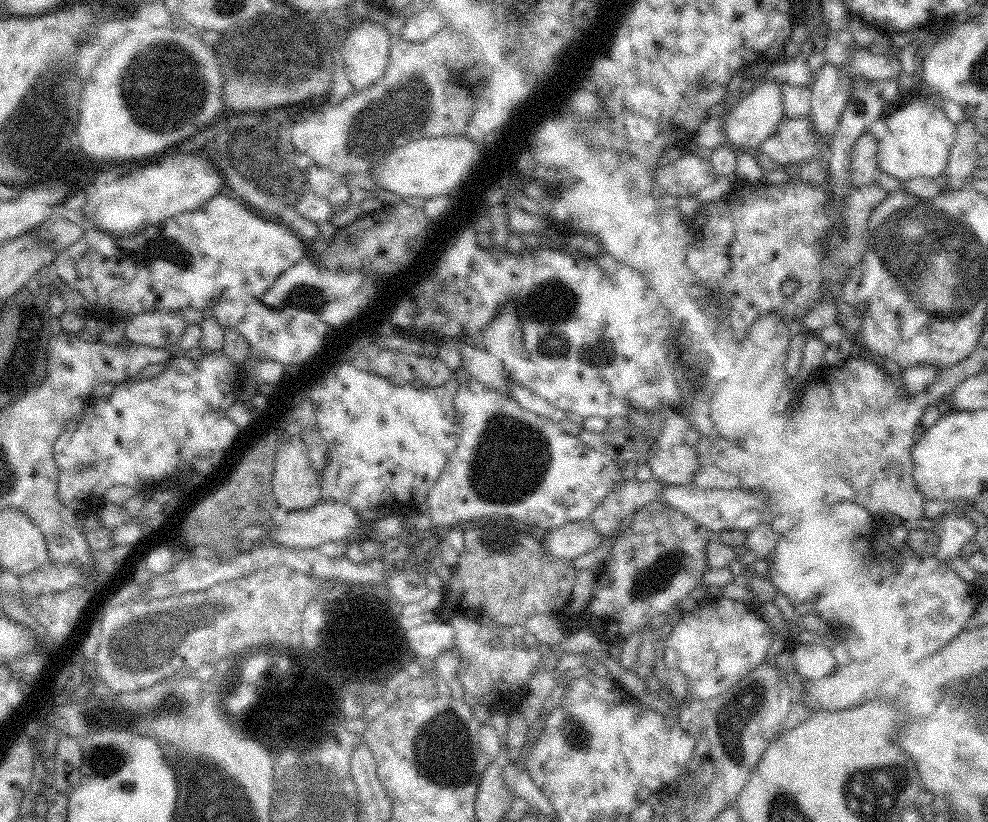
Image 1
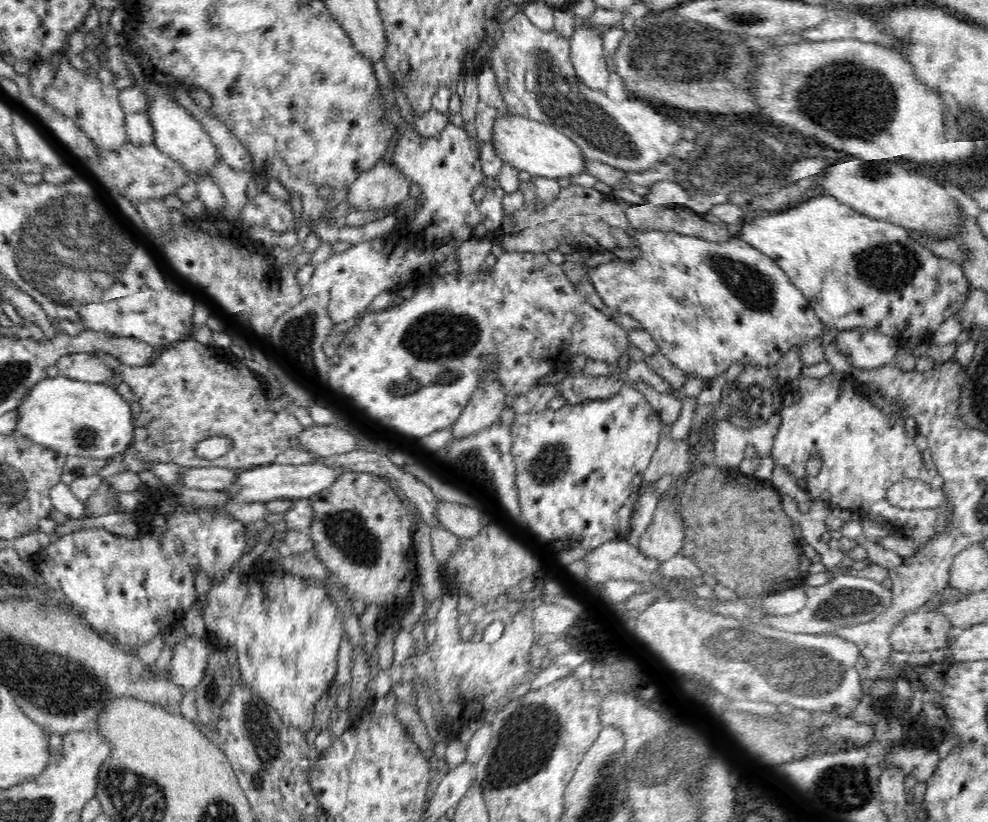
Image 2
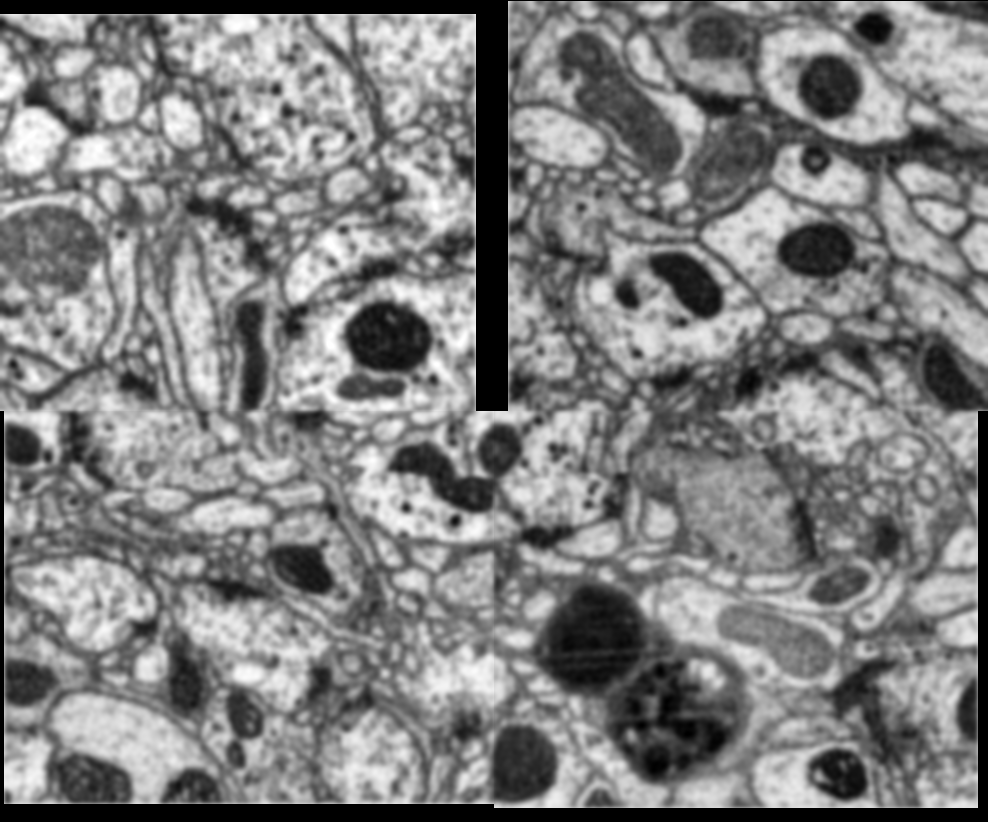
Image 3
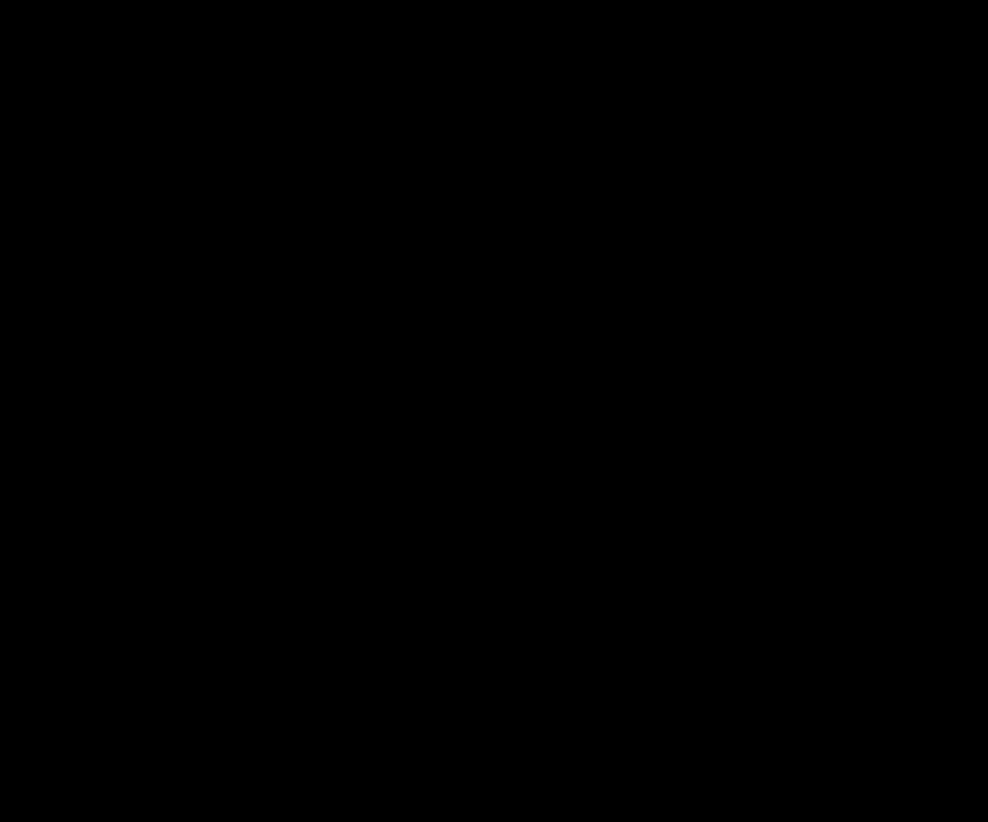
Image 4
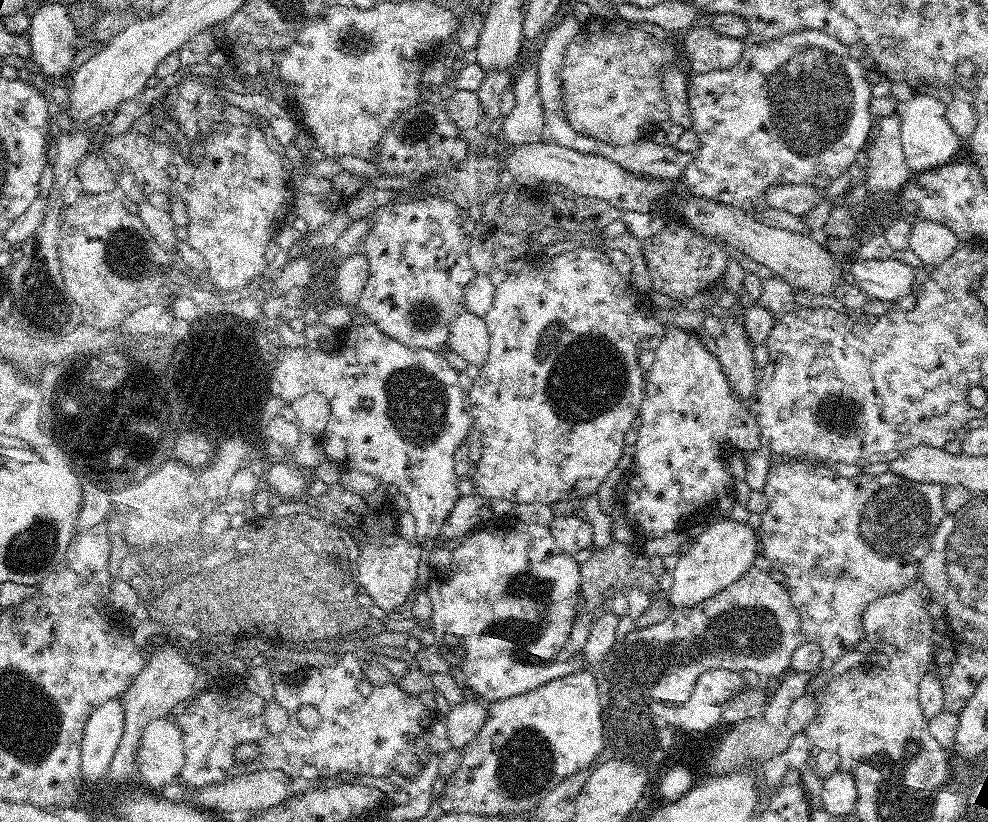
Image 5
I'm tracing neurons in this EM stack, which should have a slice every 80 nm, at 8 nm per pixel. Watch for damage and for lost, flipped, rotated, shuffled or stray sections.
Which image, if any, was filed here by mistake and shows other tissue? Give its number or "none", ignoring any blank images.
none

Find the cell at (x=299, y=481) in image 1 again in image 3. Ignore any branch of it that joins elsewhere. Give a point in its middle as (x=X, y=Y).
(x=660, y=521)

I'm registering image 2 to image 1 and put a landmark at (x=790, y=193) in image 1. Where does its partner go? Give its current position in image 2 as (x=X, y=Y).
(x=177, y=226)

